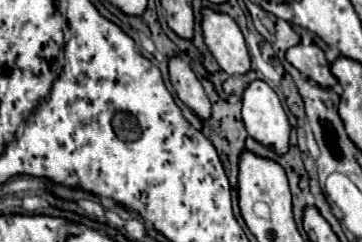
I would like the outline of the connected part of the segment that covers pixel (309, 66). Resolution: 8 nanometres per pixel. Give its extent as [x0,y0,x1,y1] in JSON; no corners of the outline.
[287,43,337,87]

